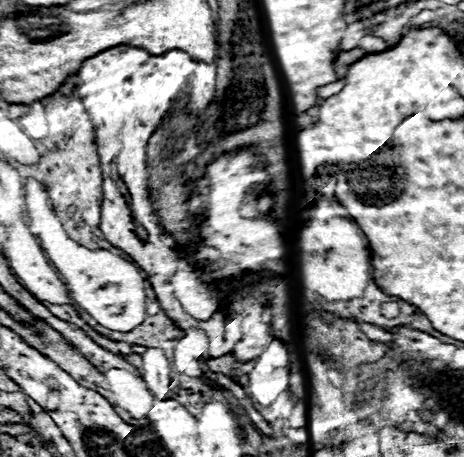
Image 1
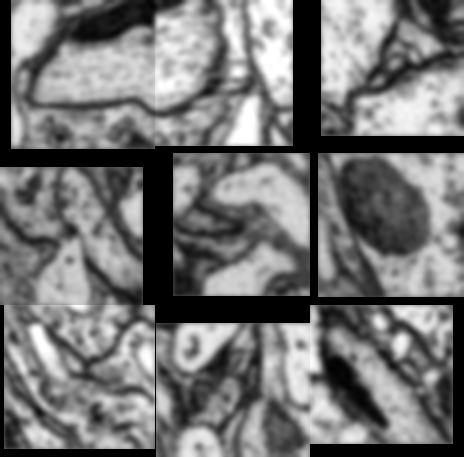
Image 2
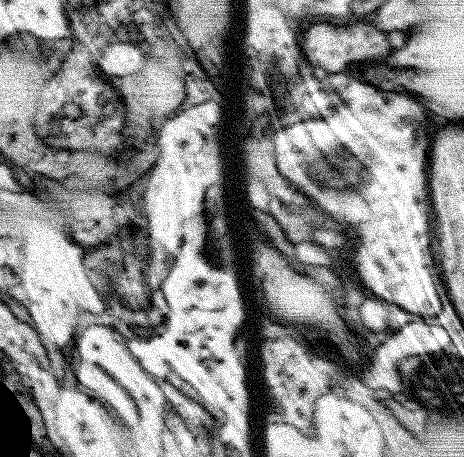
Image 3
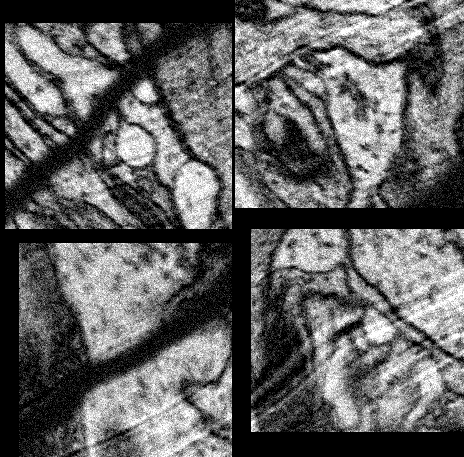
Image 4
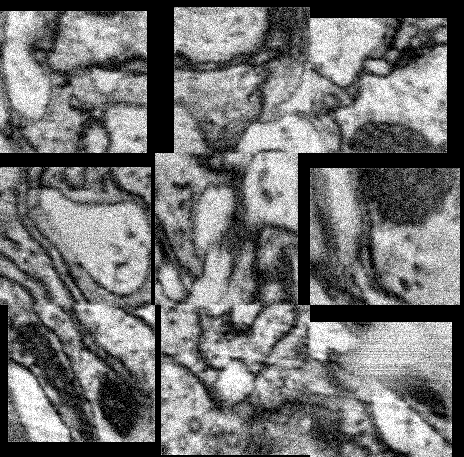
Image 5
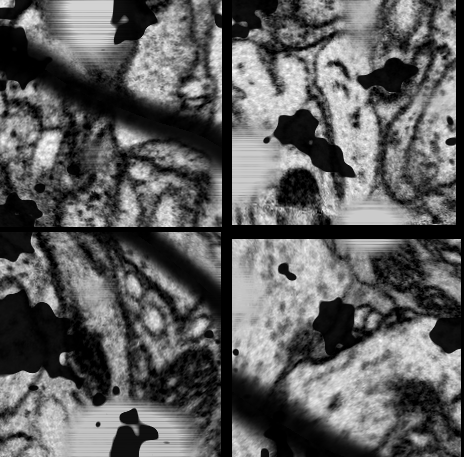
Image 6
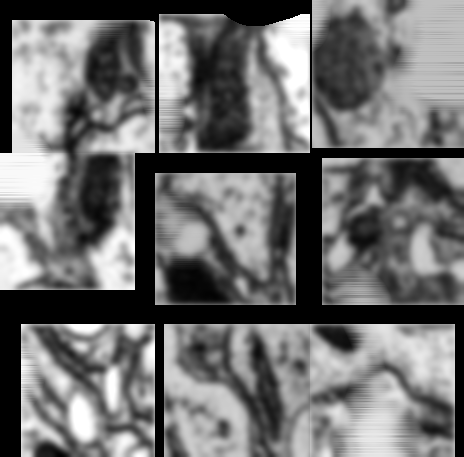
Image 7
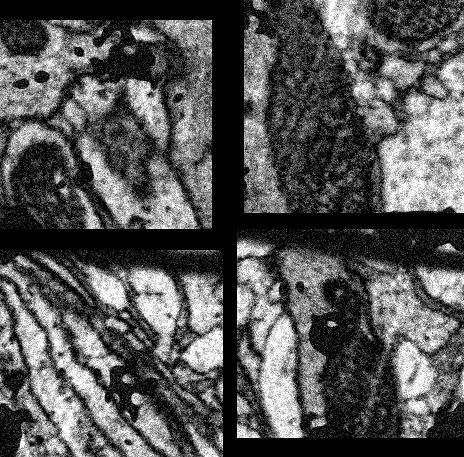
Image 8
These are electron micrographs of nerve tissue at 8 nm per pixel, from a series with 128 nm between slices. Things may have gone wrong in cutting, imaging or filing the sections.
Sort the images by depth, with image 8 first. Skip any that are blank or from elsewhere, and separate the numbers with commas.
8, 4, 1, 7, 5, 2, 6, 3

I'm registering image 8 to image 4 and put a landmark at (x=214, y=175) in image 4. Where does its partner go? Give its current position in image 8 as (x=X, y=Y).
(x=296, y=334)

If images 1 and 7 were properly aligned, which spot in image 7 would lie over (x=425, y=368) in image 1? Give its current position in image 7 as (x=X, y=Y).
(x=204, y=294)

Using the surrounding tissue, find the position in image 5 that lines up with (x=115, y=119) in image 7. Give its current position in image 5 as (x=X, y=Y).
(x=432, y=40)

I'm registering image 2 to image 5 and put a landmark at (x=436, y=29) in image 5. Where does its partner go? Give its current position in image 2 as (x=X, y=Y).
(x=424, y=43)

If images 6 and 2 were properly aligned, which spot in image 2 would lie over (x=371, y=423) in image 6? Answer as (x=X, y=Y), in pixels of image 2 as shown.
(x=430, y=174)

